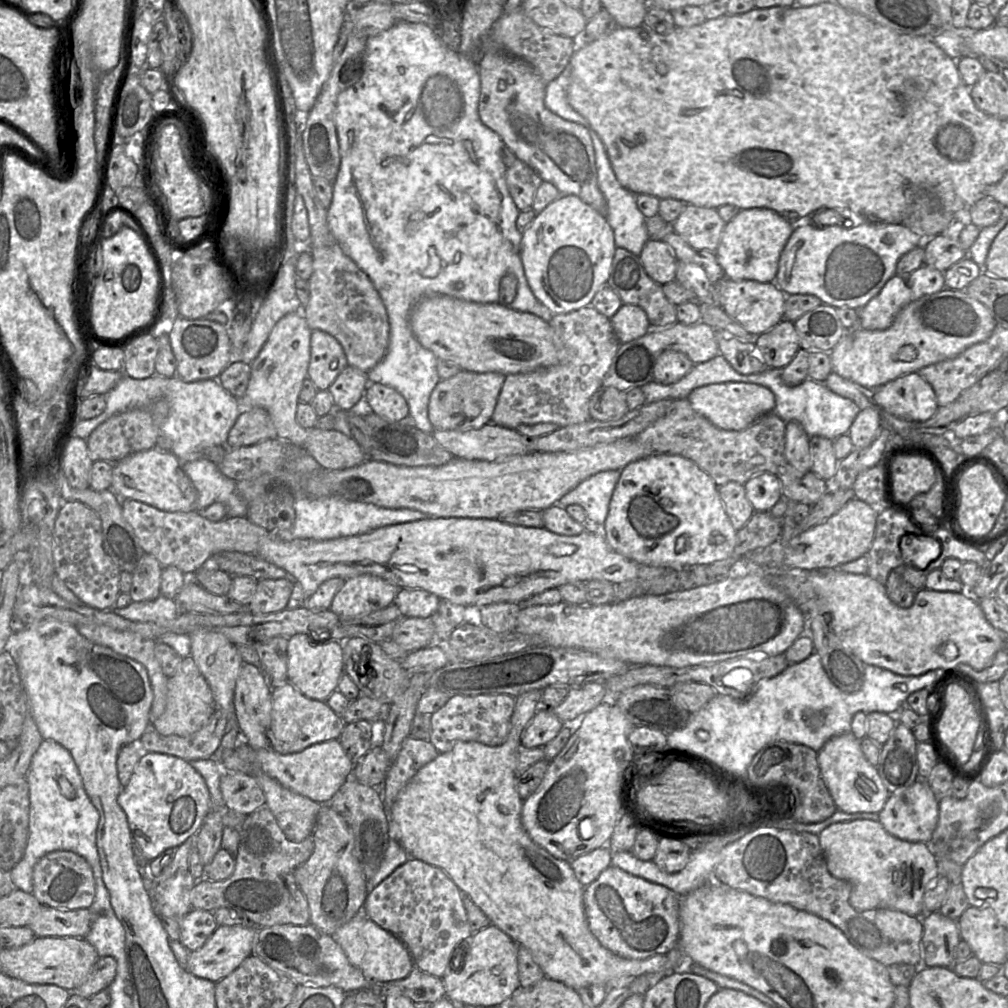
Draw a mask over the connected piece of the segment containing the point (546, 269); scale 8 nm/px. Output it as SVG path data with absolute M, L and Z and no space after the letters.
M561 194L537 213L522 234L520 257L535 297L554 315L589 306L610 276L616 245L605 216L578 196Z

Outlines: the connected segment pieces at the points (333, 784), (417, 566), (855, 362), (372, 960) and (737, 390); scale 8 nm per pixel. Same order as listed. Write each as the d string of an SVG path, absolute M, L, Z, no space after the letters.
M339 739L315 743L292 754L281 754L273 749L253 748L247 742L239 742L233 749L221 752L219 765L224 772L251 774L260 770L284 787L319 804L329 803L354 769L353 762Z
M428 517L380 527L360 535L323 541L313 539L282 541L269 533L260 540L255 555L284 569L288 577L299 582L306 600L330 578L348 579L362 574L372 574L399 588L426 590L440 599L463 605L470 611L491 603L523 603L535 594L570 582L606 580L620 584L636 578L650 580L670 571L677 571L671 568L640 565L630 560L614 551L607 543L602 530L592 525L579 535L566 536L544 527L525 527L508 524L501 519L467 517Z
M944 288L906 305L886 330L865 330L856 321L854 328L845 330L841 340L829 353L832 372L864 388L877 389L900 376L956 357L970 346L987 340L996 326L997 322L985 305L964 291Z
M363 913L338 928L331 937L339 944L349 962L357 967L370 985L384 985L407 977L414 969L414 961L404 943L382 929Z
M726 382L698 387L691 391L687 399L697 413L723 430L744 430L760 416L775 409L775 396L769 388L745 382Z

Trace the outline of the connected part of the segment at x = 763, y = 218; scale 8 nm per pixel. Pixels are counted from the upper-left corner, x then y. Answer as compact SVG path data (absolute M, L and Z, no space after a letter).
M768 208L740 210L731 221L725 224L720 244L715 251L725 279L775 282L781 253L794 227L777 212Z

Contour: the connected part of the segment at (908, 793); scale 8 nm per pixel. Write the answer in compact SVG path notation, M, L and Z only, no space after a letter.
M919 775L911 786L889 795L883 809L878 813L879 822L895 838L912 843L929 843L938 822L938 801L926 779Z

